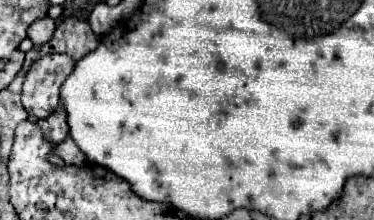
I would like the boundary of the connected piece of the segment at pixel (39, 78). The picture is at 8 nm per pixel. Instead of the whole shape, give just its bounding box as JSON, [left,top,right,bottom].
[22,54,74,118]

